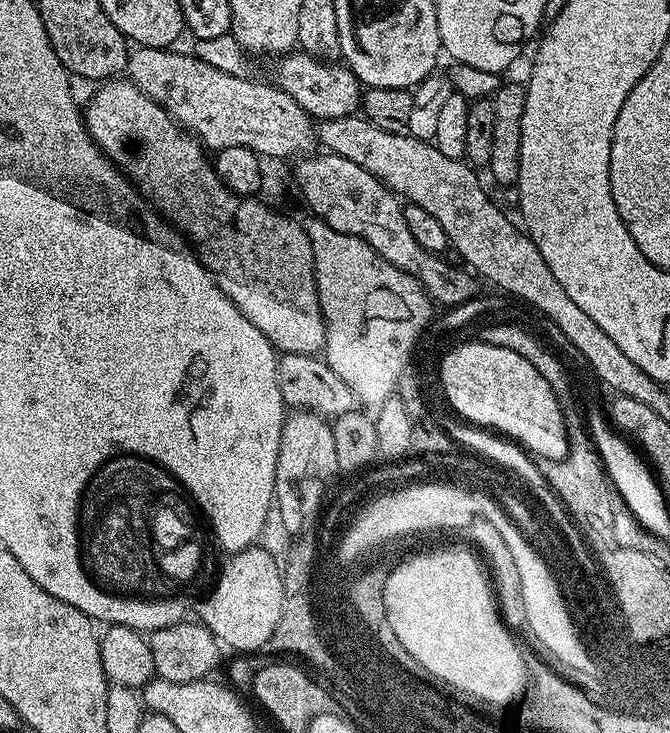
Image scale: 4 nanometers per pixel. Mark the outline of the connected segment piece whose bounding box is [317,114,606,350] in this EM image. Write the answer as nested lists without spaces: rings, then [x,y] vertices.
[[[353,114],[350,116],[343,116],[342,118],[336,119],[326,119],[321,121],[317,125],[317,139],[319,143],[325,148],[331,155],[344,157],[350,160],[350,162],[355,162],[358,166],[362,166],[363,169],[366,169],[368,173],[374,174],[375,177],[379,178],[389,189],[391,189],[398,196],[406,199],[411,204],[416,204],[422,206],[428,214],[434,216],[438,219],[438,222],[441,223],[442,228],[446,230],[449,243],[451,247],[460,254],[461,258],[465,261],[462,261],[465,265],[468,265],[475,273],[479,276],[483,276],[494,285],[499,291],[505,291],[507,289],[512,290],[516,293],[517,297],[528,297],[528,300],[532,300],[532,303],[538,305],[542,309],[544,318],[549,321],[552,320],[557,328],[566,336],[569,341],[569,345],[576,350],[580,344],[588,344],[588,336],[604,336],[606,332],[602,330],[600,326],[566,292],[562,289],[562,284],[554,278],[554,274],[551,273],[550,268],[546,265],[546,260],[542,258],[541,252],[536,246],[534,246],[531,237],[527,233],[524,233],[518,226],[517,228],[510,222],[509,218],[492,202],[489,200],[479,178],[476,176],[477,171],[471,166],[468,165],[465,161],[456,160],[448,158],[446,155],[442,154],[433,143],[429,141],[416,139],[408,133],[399,133],[399,132],[390,132],[386,130],[381,130],[378,126],[374,126],[373,123],[365,119],[363,116],[358,114]]]

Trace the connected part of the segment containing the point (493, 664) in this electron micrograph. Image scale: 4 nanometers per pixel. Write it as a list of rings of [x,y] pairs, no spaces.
[[[440,548],[437,552],[412,556],[397,568],[395,565],[385,579],[386,617],[398,641],[426,671],[459,682],[474,690],[477,696],[488,696],[492,701],[514,694],[530,672],[524,668],[519,646],[512,641],[513,633],[500,616],[485,565],[475,551],[465,548]]]

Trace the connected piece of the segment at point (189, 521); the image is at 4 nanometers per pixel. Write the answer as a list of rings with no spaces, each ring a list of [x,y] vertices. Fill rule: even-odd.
[[[117,454],[112,457],[112,459],[105,462],[105,464],[102,464],[100,466],[100,469],[95,472],[95,474],[92,476],[91,480],[88,481],[88,487],[84,489],[84,495],[80,501],[80,510],[78,513],[78,535],[80,538],[80,550],[82,553],[82,559],[86,565],[87,571],[91,573],[93,577],[105,589],[111,590],[113,593],[116,594],[123,594],[125,596],[134,596],[137,598],[176,598],[179,597],[181,594],[179,592],[192,592],[195,590],[195,588],[204,588],[207,589],[210,584],[210,576],[208,580],[208,568],[204,564],[184,564],[187,562],[187,560],[192,560],[196,556],[196,516],[198,520],[198,512],[197,509],[194,507],[193,501],[190,499],[187,492],[184,491],[183,488],[181,488],[180,483],[176,481],[174,477],[171,476],[171,474],[166,471],[166,469],[161,468],[159,464],[156,463],[155,460],[151,458],[145,458],[143,455],[140,454]]]

